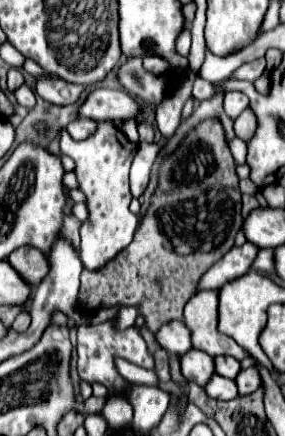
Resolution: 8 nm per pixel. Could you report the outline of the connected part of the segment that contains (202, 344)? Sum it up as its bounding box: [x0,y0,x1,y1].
[183,290,249,360]

